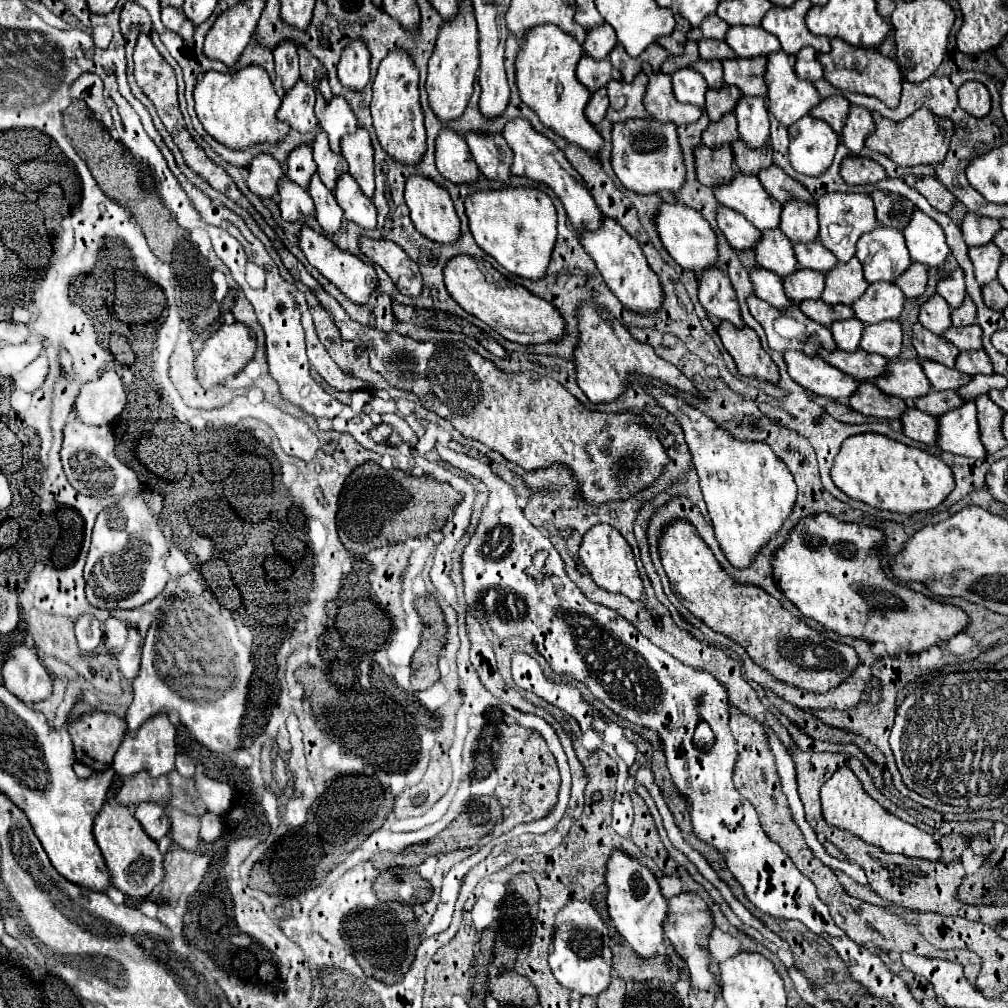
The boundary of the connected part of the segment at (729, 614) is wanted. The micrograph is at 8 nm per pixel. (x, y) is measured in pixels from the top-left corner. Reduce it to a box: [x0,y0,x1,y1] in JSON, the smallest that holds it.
[658,520,858,692]

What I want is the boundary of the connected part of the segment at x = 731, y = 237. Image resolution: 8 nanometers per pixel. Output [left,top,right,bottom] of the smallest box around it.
[716,206,760,250]

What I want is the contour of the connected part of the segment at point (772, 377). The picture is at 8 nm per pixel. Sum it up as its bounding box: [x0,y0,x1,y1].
[716,322,778,384]

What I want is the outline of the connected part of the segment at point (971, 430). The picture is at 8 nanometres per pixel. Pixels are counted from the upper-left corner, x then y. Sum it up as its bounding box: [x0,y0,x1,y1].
[936,402,986,458]

